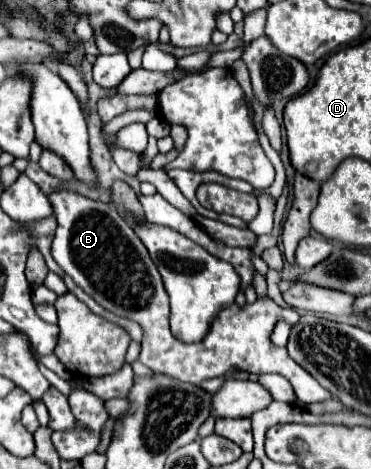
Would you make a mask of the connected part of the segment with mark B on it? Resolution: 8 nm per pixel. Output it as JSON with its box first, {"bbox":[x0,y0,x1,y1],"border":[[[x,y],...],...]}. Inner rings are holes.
{"bbox":[50,192,332,404],"border":[[[74,192],[50,194],[50,202],[58,220],[56,236],[52,242],[54,260],[100,306],[118,316],[132,318],[142,326],[144,340],[140,362],[150,370],[190,384],[222,376],[230,370],[248,374],[276,372],[292,384],[294,394],[300,402],[308,404],[332,398],[330,392],[322,388],[304,368],[300,368],[284,348],[276,348],[270,340],[270,334],[278,320],[284,320],[288,324],[298,322],[300,314],[296,310],[280,308],[268,296],[256,298],[254,304],[246,304],[244,308],[240,308],[238,304],[230,304],[220,310],[202,342],[180,342],[172,336],[168,326],[170,306],[162,278],[148,250],[142,246],[140,238],[134,236],[134,230],[124,222],[124,218],[110,204],[88,200]]]}

